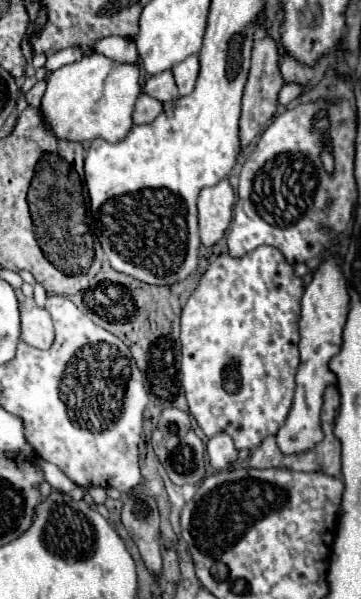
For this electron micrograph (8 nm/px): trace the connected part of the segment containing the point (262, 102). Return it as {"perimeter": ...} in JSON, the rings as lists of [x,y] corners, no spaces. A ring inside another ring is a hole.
{"perimeter":[[[261,20],[261,28],[255,32],[251,70],[249,70],[249,78],[247,78],[247,86],[245,86],[245,94],[243,94],[243,108],[241,108],[241,120],[239,120],[239,142],[241,142],[241,148],[245,148],[271,122],[271,118],[277,112],[277,92],[285,84],[281,74],[279,74],[277,62],[279,62],[277,44],[265,34],[263,20]]]}

